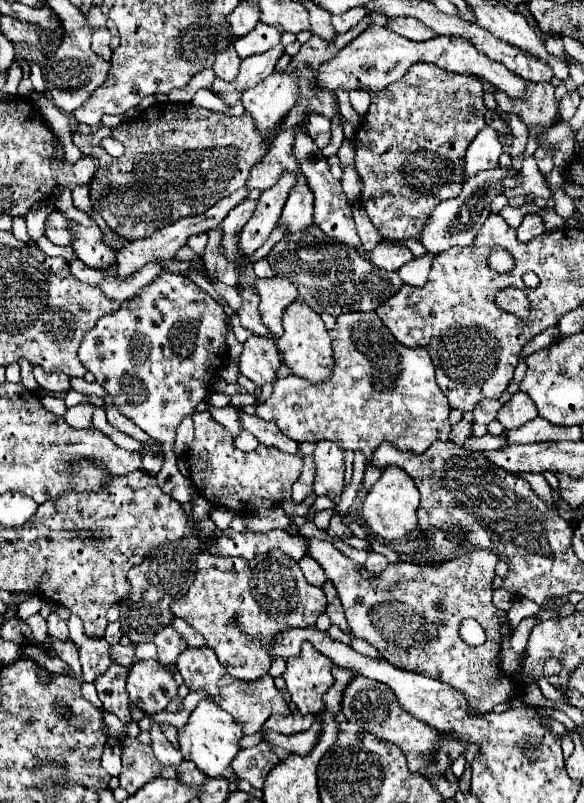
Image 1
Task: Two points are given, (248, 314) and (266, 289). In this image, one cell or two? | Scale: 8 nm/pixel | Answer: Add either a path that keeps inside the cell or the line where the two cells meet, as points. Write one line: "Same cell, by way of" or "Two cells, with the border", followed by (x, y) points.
Two cells, with the border (254, 288), (260, 297), (258, 310), (261, 319), (273, 337)

